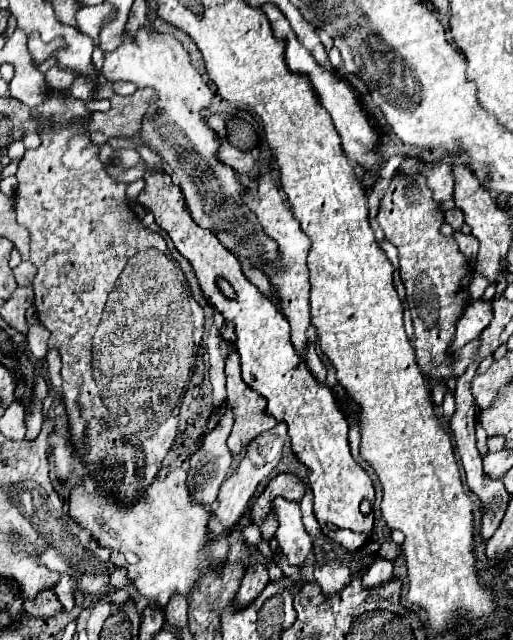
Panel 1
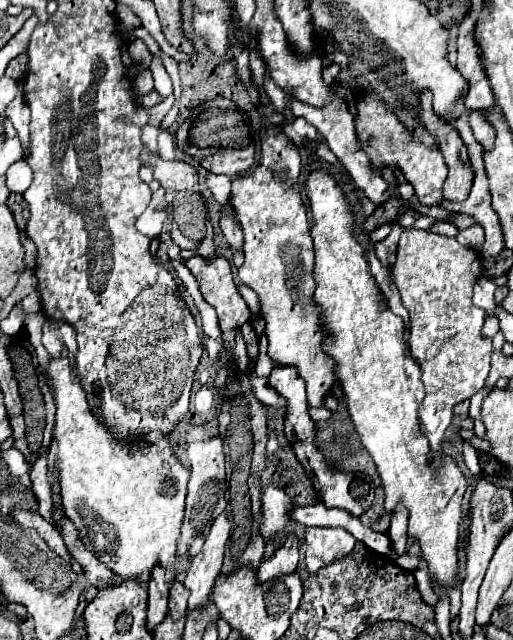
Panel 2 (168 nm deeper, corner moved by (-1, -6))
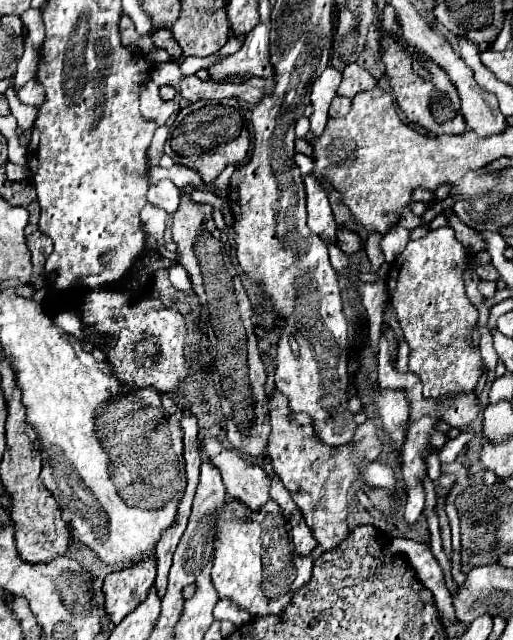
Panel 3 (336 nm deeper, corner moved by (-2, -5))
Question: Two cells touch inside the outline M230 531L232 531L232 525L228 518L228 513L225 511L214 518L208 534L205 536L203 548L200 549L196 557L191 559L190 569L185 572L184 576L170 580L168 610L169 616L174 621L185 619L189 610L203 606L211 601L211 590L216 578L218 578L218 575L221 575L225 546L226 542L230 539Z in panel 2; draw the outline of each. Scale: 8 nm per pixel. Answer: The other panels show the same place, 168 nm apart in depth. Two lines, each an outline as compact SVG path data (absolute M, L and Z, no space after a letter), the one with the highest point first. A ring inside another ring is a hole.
M222 512L211 523L200 552L191 559L190 569L182 576L184 587L190 591L189 610L211 601L211 590L221 575L226 542L230 539L232 525L228 513Z
M182 577L173 578L173 580L170 580L170 583L171 587L168 601L169 616L171 616L174 621L185 619L189 611L187 600L190 591L184 587Z

